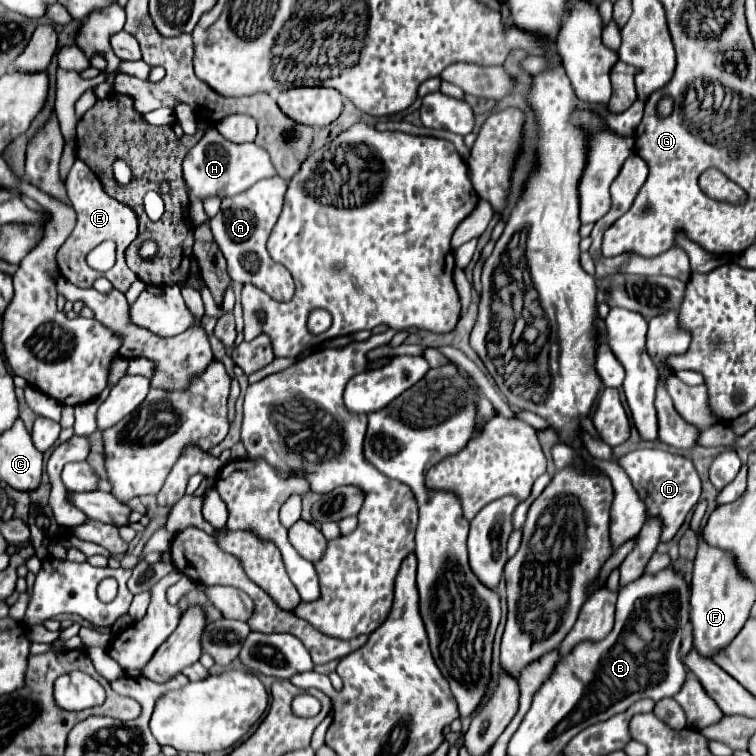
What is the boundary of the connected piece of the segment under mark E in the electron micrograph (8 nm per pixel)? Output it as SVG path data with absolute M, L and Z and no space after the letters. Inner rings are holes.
M76 158L68 178L66 178L66 192L68 192L68 198L72 202L72 208L76 210L78 214L78 222L76 222L76 228L74 232L68 236L68 240L62 244L62 248L58 250L58 268L60 268L60 274L80 286L80 288L92 288L94 280L96 278L108 278L116 290L120 292L126 292L130 288L132 282L136 282L136 274L126 266L126 260L124 260L124 250L130 246L130 242L138 236L138 220L136 220L136 214L132 212L132 208L128 208L126 204L122 202L116 202L114 198L110 198L100 180L96 178L96 174L92 174L92 170L86 166L86 162L80 162L80 158ZM104 240L114 240L116 242L116 250L118 250L118 258L116 258L116 264L108 270L108 272L98 272L98 270L92 270L88 264L86 264L86 256L90 250L94 250L98 244L102 244Z

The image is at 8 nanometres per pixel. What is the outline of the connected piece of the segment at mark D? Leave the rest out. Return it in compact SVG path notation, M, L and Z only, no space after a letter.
M634 450L622 458L618 458L618 464L628 472L636 492L640 494L642 502L646 504L648 508L648 516L660 516L664 526L662 526L662 538L660 540L670 540L678 528L682 526L686 514L696 506L698 498L700 498L700 478L692 466L692 462L688 458L682 458L682 456L676 456L676 454L670 454L670 452L664 452L664 450Z

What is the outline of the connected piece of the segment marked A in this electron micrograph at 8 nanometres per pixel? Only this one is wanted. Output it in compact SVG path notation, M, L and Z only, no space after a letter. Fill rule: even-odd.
M280 176L264 178L256 182L250 190L232 198L224 198L220 212L210 220L214 240L218 248L222 250L222 254L226 256L228 274L232 282L252 284L264 290L270 298L280 302L286 302L292 298L294 282L292 282L292 274L288 274L284 266L280 266L278 262L270 258L266 250L266 242L282 212L282 200L284 200L286 188L288 188L288 182ZM250 256L258 256L258 258L250 258Z

